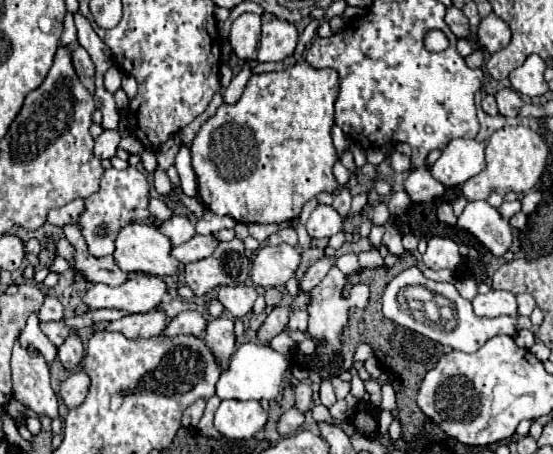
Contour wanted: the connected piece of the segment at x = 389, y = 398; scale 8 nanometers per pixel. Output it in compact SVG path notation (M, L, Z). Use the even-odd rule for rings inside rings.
M391 385L383 387L383 403L381 403L381 407L385 411L389 411L395 421L399 421L399 409L397 409L397 403L395 403L395 389Z

